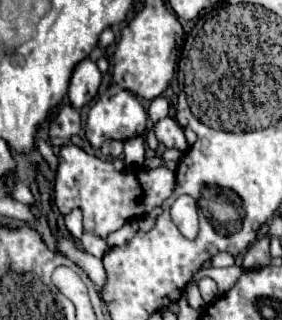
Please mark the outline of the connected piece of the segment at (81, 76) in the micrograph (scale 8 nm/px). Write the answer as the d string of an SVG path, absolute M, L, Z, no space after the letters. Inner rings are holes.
M84 59L82 63L78 63L68 89L68 99L72 107L76 109L86 107L96 97L100 83L102 83L102 73L94 61Z

